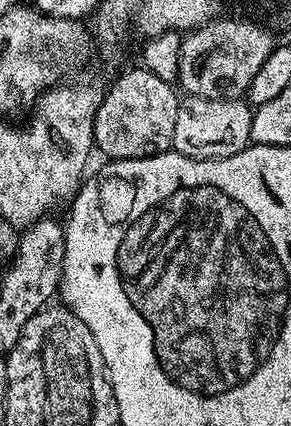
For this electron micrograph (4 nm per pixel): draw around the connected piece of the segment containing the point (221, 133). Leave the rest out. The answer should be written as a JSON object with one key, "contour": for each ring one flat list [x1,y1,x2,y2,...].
{"contour":[[190,95,182,98,175,113,172,150,192,159,222,159,250,146,254,108,244,98,208,99]]}

